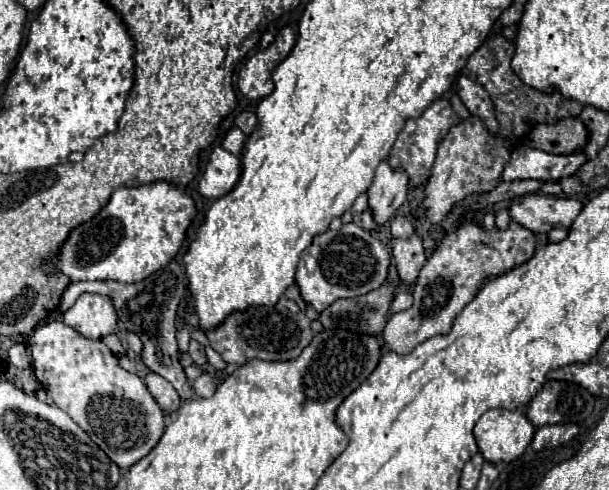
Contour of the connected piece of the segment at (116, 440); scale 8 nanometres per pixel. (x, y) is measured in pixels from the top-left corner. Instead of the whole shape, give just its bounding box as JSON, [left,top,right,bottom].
[28,321,166,469]

